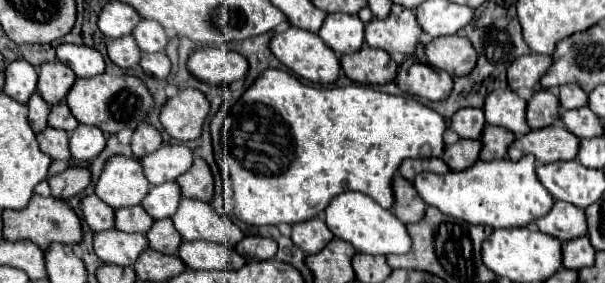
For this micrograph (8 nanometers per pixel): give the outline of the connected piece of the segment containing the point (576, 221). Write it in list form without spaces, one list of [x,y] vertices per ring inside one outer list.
[[[555,202],[553,210],[545,218],[539,218],[535,224],[539,232],[559,238],[561,242],[587,236],[585,212],[577,210],[577,206],[569,206],[567,202]]]

